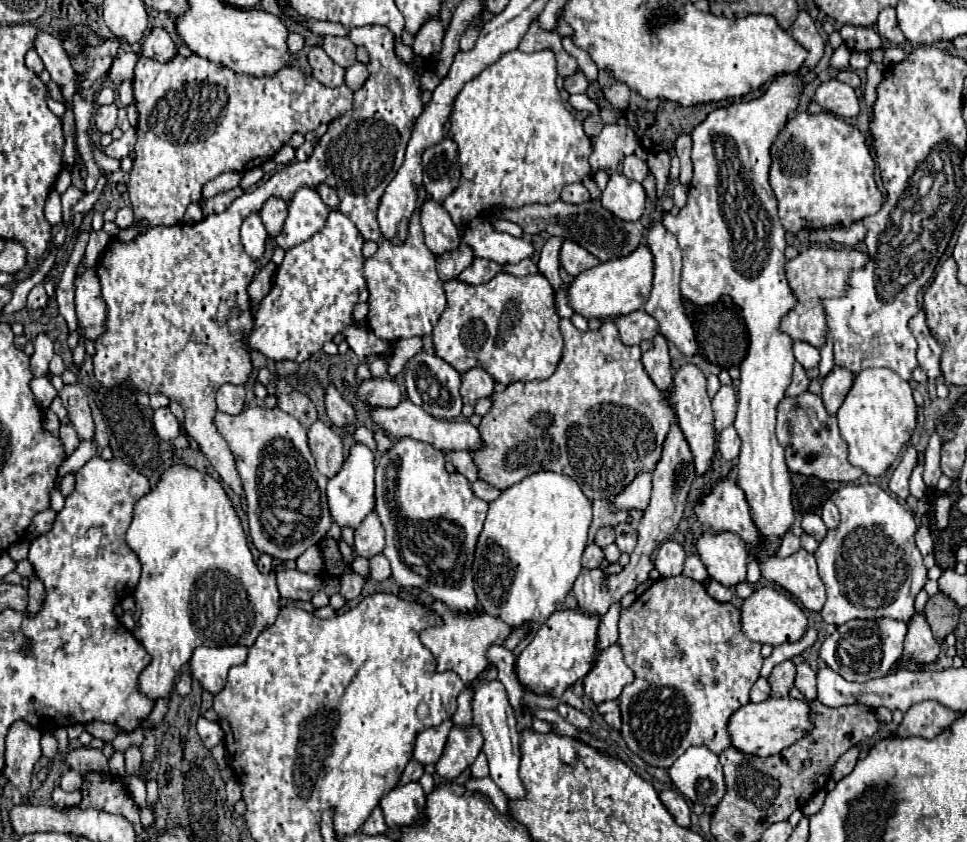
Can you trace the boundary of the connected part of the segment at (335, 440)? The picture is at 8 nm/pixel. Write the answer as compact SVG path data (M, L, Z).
M317 420L307 430L307 442L317 462L317 470L327 478L335 476L345 460L341 438L331 430L331 426Z

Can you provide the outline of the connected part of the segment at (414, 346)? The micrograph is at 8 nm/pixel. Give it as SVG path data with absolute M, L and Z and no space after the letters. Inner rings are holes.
M415 336L409 339L398 340L388 367L388 374L390 377L395 378L400 374L405 368L407 360L413 357L421 349L421 337Z

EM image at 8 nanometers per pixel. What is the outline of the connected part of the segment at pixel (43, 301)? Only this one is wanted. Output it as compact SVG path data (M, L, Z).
M39 284L37 288L33 288L33 290L29 292L25 308L27 308L29 312L35 312L35 310L45 310L47 304L49 304L49 296L47 296L47 292L43 290L43 284Z

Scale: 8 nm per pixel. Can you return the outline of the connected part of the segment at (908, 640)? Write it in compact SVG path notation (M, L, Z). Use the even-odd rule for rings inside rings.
M923 614L913 616L909 622L909 632L905 636L905 648L903 648L899 662L911 660L915 664L927 666L937 660L939 652L941 652L939 644L931 634L931 628L929 628L925 616Z

